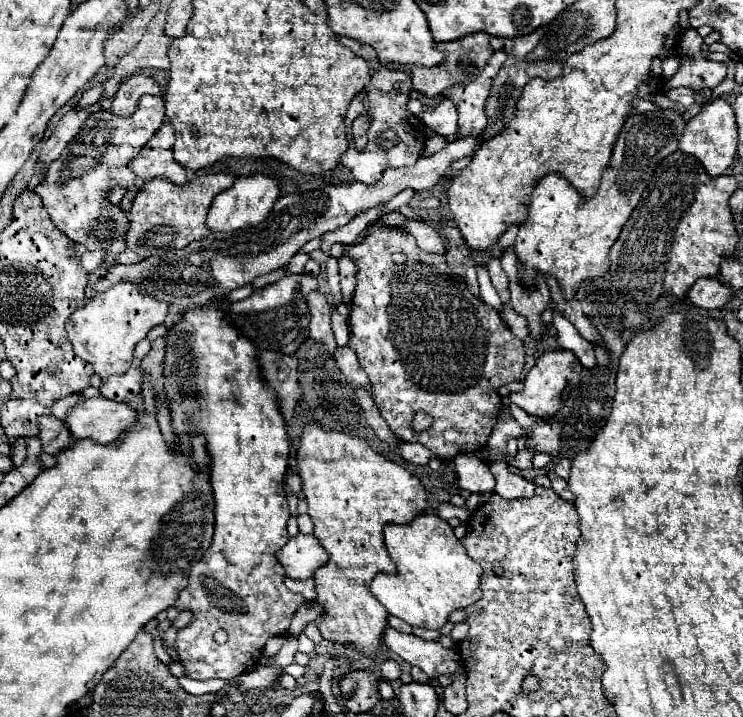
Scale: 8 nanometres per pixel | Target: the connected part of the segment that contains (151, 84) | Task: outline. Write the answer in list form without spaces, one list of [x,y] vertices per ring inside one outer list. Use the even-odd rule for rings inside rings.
[[[135,75],[131,79],[127,79],[125,83],[121,83],[119,91],[113,97],[111,103],[111,113],[119,115],[119,117],[131,117],[137,109],[137,103],[141,99],[141,95],[161,95],[159,85],[147,77],[147,75]]]

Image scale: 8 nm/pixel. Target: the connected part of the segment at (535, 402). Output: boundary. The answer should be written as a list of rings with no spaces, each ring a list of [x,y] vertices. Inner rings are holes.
[[[547,351],[537,359],[533,369],[527,373],[525,389],[521,393],[511,393],[509,399],[521,409],[525,409],[529,415],[551,417],[561,409],[563,405],[561,397],[567,393],[567,387],[571,389],[573,385],[579,383],[579,375],[581,365],[577,365],[577,357],[571,351]]]

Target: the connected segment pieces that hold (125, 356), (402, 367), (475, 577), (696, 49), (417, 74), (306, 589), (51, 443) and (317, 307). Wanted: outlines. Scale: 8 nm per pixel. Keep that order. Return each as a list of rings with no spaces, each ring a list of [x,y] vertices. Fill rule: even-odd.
[[[117,283],[109,291],[89,299],[85,307],[73,311],[65,323],[65,329],[75,355],[91,363],[95,375],[103,379],[111,375],[123,375],[131,367],[135,345],[145,339],[155,325],[165,323],[167,313],[167,303],[141,293],[135,285]]]
[[[377,227],[377,235],[367,235],[367,243],[359,243],[359,245],[353,245],[347,249],[347,253],[357,261],[359,265],[359,273],[357,273],[357,289],[355,289],[355,295],[353,295],[353,301],[351,301],[351,307],[349,307],[349,347],[357,353],[357,359],[361,363],[361,367],[367,371],[369,375],[369,381],[373,385],[373,399],[375,399],[375,405],[379,407],[383,419],[389,423],[391,431],[407,441],[407,443],[415,443],[419,441],[421,445],[425,445],[427,449],[431,449],[435,455],[459,455],[459,453],[473,453],[473,451],[481,451],[487,441],[489,441],[489,435],[499,419],[499,413],[501,413],[501,399],[499,399],[499,387],[507,385],[507,383],[513,383],[513,381],[519,381],[521,379],[521,373],[523,373],[523,367],[525,367],[525,347],[523,347],[523,341],[517,339],[507,325],[503,325],[499,313],[495,309],[491,309],[487,303],[483,303],[481,299],[477,299],[465,285],[465,281],[457,275],[451,275],[443,255],[433,255],[433,253],[425,253],[417,247],[415,243],[415,237],[405,233],[405,231],[399,231],[399,229],[389,229],[389,227]],[[403,251],[407,255],[407,263],[405,265],[397,265],[393,263],[391,255],[393,253],[399,253]],[[417,411],[425,411],[433,417],[433,425],[423,431],[423,433],[415,433],[413,427],[411,427],[411,421],[413,421],[413,415]]]
[[[419,515],[409,525],[387,525],[385,545],[397,565],[397,575],[379,573],[371,583],[371,593],[387,611],[413,627],[441,629],[449,615],[481,599],[481,565],[475,563],[463,543],[455,537],[447,521],[437,515]]]
[[[689,27],[679,35],[677,55],[679,69],[669,81],[665,81],[665,89],[715,89],[727,75],[727,63],[715,63],[701,55],[701,35],[697,33],[697,29]]]
[[[477,33],[477,35],[467,35],[465,39],[459,39],[459,41],[453,41],[453,43],[439,43],[437,47],[441,47],[441,51],[447,53],[447,61],[437,65],[437,67],[431,67],[431,69],[425,69],[425,67],[413,67],[411,69],[411,83],[413,83],[413,89],[423,93],[425,97],[439,97],[441,91],[457,85],[457,83],[469,83],[473,81],[485,67],[485,63],[489,61],[489,55],[493,53],[491,47],[489,47],[489,35],[485,33]]]
[[[285,579],[285,583],[287,583],[293,591],[301,593],[307,601],[313,601],[313,599],[317,597],[317,593],[315,593],[315,581],[313,581],[313,579],[307,579],[307,581],[291,581],[291,579]]]
[[[41,415],[37,419],[39,435],[37,439],[41,441],[41,449],[45,453],[55,455],[57,451],[63,451],[65,445],[71,445],[73,437],[69,437],[69,431],[65,431],[65,425],[53,417],[53,415]]]
[[[311,291],[307,295],[307,307],[309,307],[309,335],[313,339],[319,339],[321,343],[327,345],[327,351],[333,353],[335,351],[335,339],[333,339],[333,331],[331,331],[331,307],[325,299],[323,293],[319,291]]]

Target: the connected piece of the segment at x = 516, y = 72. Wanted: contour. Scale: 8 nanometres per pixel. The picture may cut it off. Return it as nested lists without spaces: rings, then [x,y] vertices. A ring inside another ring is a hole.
[[[507,57],[493,81],[493,89],[485,103],[487,119],[501,123],[501,131],[505,131],[515,115],[515,105],[521,97],[523,87],[535,77],[541,77],[545,81],[557,79],[561,75],[561,69],[561,63],[525,63],[523,59]]]

